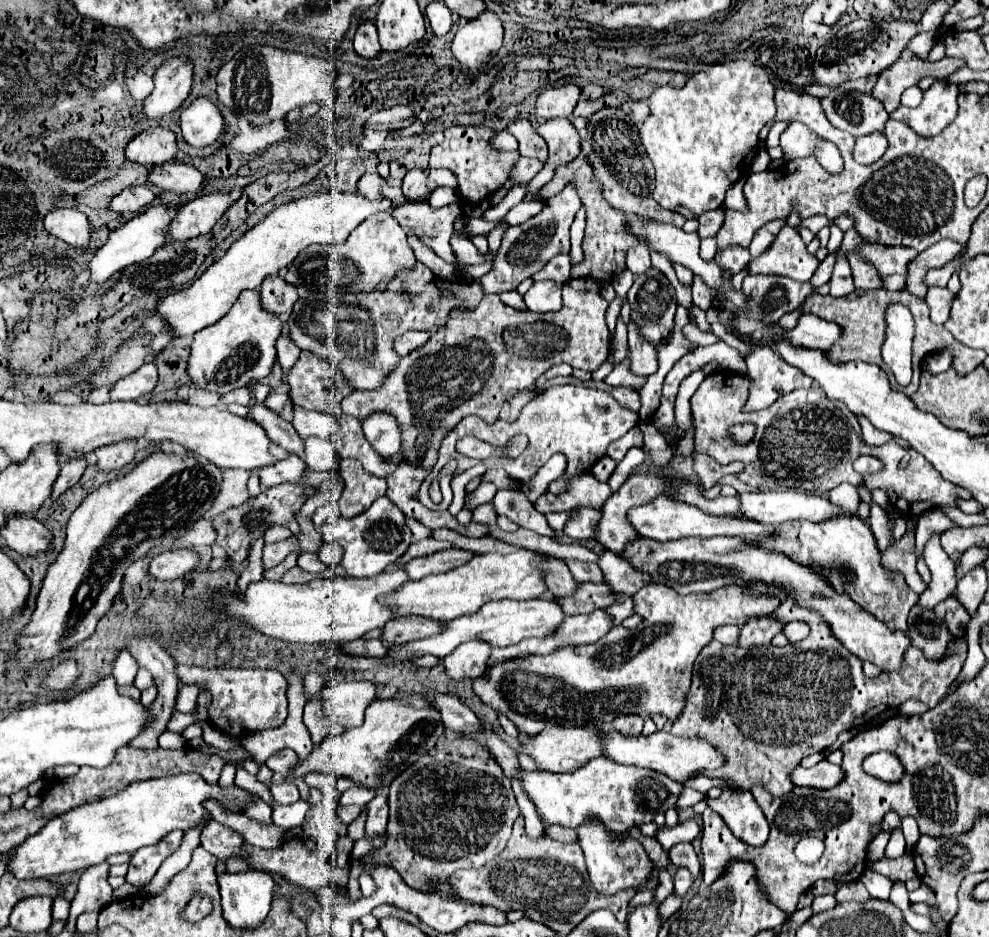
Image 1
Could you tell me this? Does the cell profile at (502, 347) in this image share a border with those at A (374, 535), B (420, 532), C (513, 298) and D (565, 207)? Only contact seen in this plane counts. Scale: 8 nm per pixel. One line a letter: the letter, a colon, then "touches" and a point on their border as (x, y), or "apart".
A: touches (396, 505)
B: touches (421, 523)
C: touches (509, 305)
D: touches (491, 293)

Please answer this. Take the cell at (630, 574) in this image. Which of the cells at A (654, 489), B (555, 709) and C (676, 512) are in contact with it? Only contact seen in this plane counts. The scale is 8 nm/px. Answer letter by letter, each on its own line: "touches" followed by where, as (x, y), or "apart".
A: touches (610, 550)
B: touches (640, 589)
C: apart

